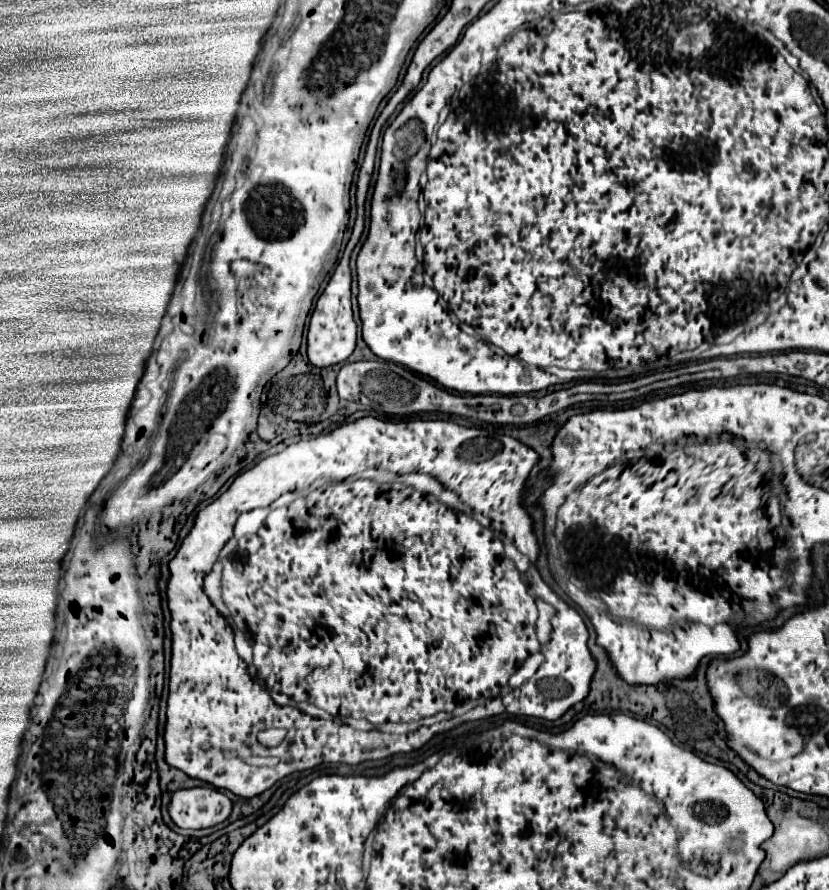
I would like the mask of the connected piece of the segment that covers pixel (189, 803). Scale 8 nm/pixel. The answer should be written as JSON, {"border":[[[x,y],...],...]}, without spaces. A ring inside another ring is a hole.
{"border":[[[214,787],[178,789],[170,797],[168,813],[182,829],[214,827],[230,817],[232,801]]]}

